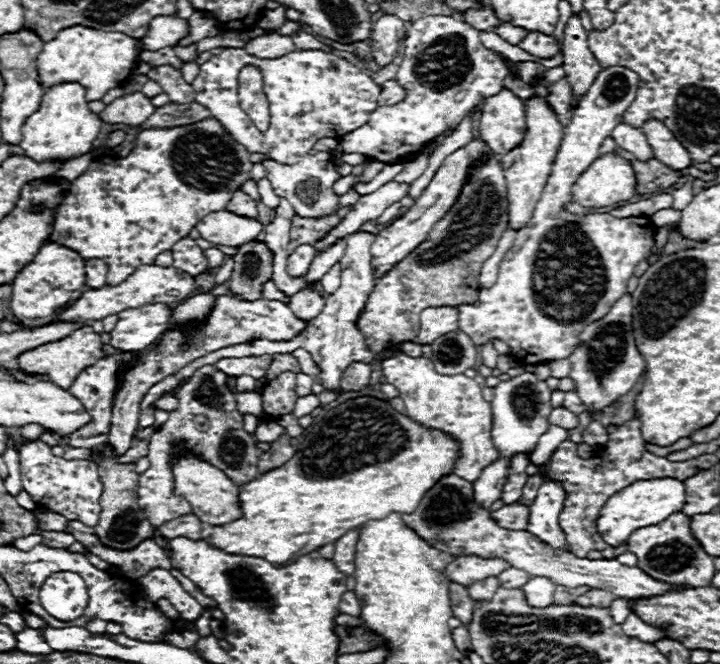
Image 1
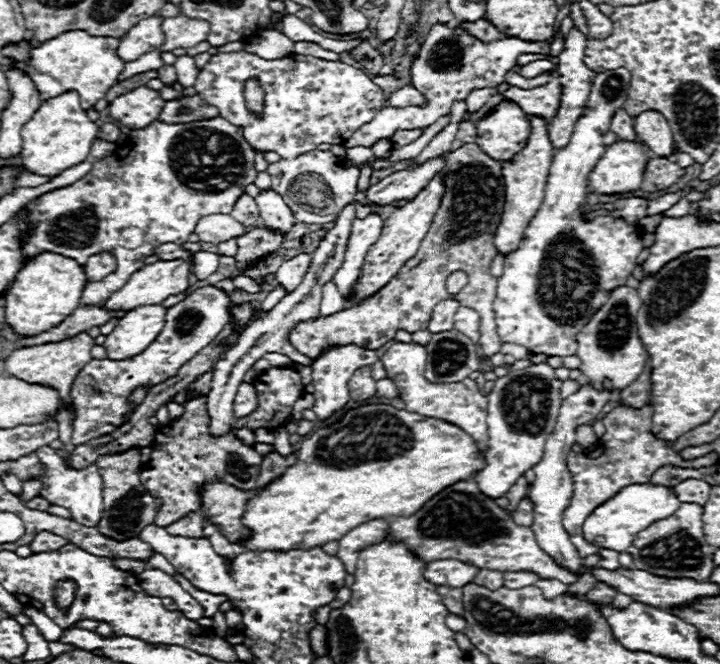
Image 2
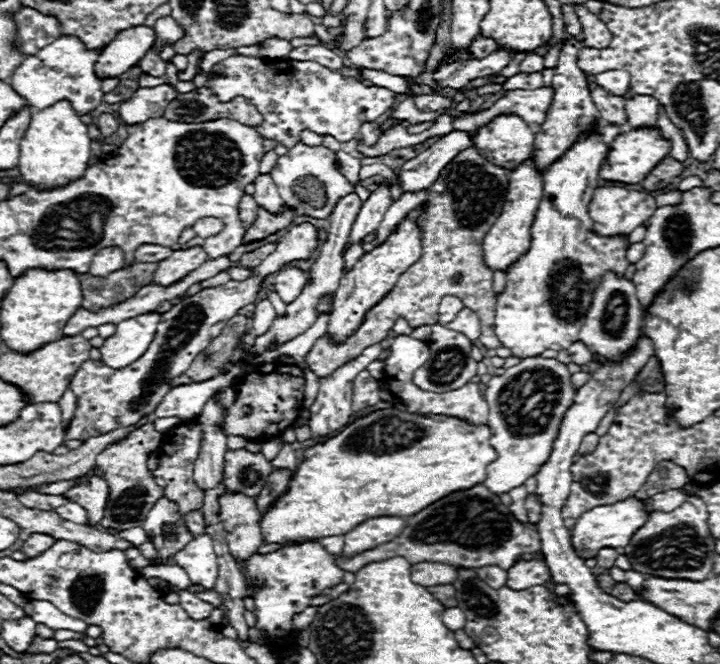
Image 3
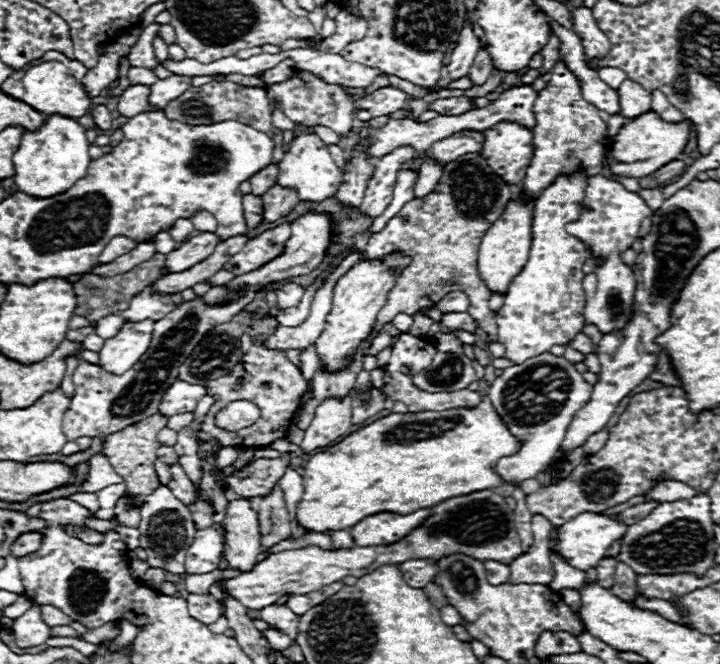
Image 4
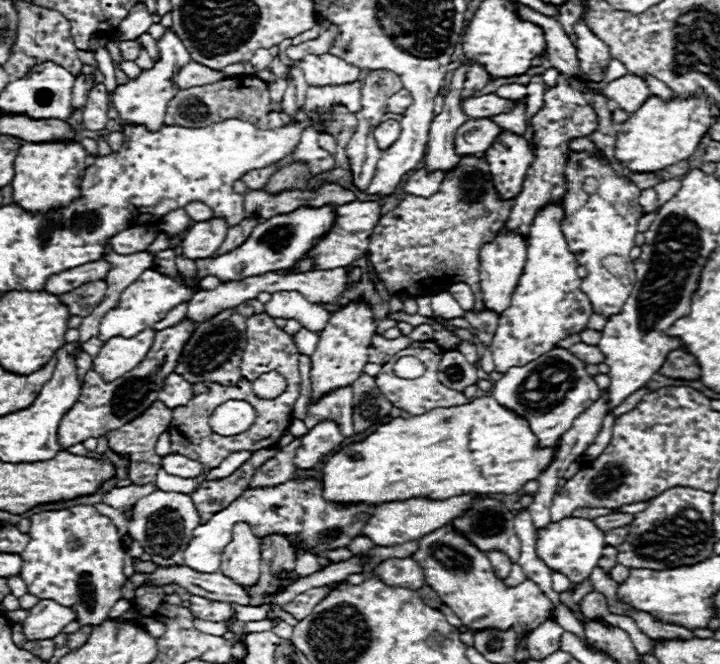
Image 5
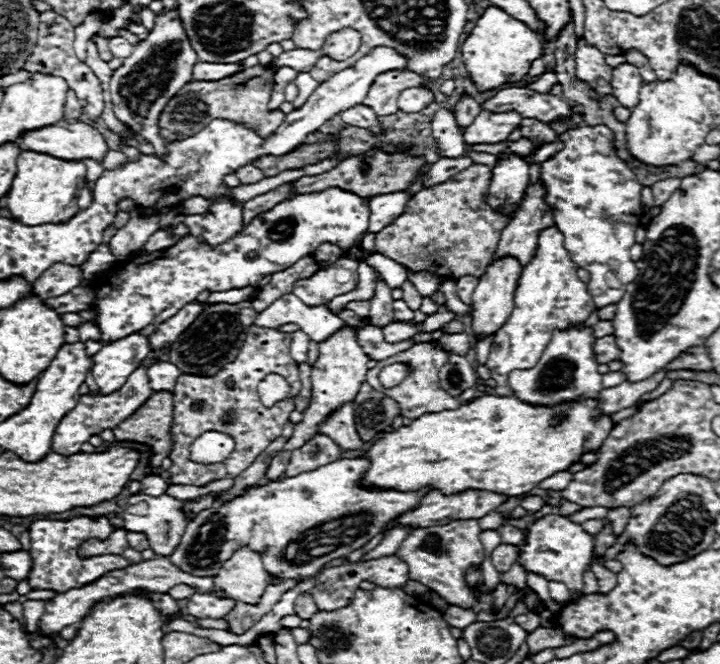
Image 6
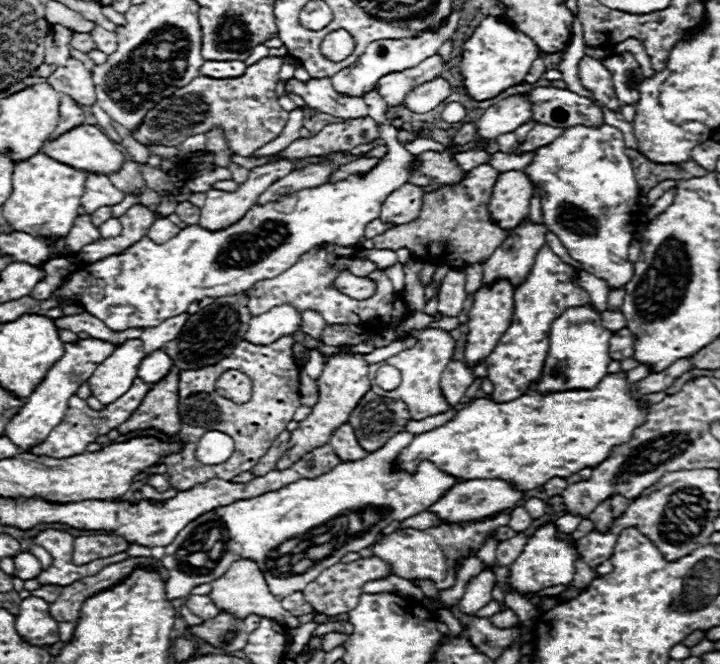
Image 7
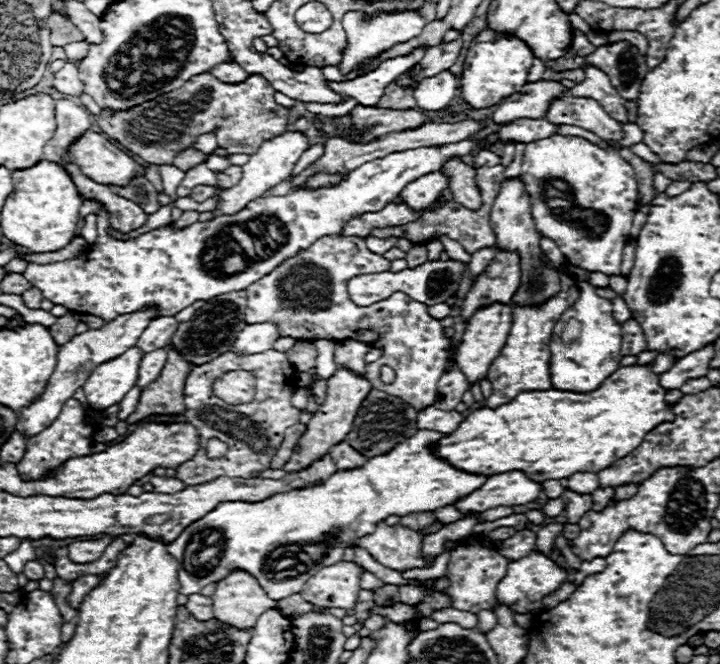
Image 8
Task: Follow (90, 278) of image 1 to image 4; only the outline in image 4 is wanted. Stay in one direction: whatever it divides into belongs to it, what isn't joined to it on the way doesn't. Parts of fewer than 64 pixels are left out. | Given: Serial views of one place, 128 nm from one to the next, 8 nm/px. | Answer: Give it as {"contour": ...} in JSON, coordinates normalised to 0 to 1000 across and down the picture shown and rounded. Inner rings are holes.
{"contour":[[[158,355],[158,358],[150,364],[147,377],[139,383],[136,398],[156,395],[161,386],[178,383],[178,380],[183,380],[189,370],[192,370],[192,364],[189,364],[189,361],[181,361],[181,358],[175,358],[175,355]]]}

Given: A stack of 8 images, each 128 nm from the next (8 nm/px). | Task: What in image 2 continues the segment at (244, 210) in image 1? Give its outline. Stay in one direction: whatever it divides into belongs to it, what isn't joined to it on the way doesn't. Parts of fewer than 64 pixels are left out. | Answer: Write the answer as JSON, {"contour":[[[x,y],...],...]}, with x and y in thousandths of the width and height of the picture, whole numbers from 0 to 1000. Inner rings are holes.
{"contour":[[[344,292],[333,295],[333,301],[325,307],[322,325],[325,325],[333,337],[347,340],[347,343],[353,343],[353,340],[358,340],[358,337],[364,334],[364,331],[361,331],[361,322],[358,322],[358,313],[356,313],[353,298],[350,298],[350,295],[344,295]]]}

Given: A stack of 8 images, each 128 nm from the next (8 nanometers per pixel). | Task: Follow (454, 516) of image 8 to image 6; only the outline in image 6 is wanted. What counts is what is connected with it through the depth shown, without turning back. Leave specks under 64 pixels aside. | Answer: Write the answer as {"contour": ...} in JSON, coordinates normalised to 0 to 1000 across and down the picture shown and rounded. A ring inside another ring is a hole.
{"contour":[[[550,789],[547,795],[542,795],[533,807],[533,813],[519,825],[514,828],[511,834],[506,834],[506,843],[508,840],[528,840],[528,837],[539,837],[539,834],[547,834],[550,825],[556,822],[556,813],[561,813],[561,807],[569,804],[569,795],[558,792],[558,789]]]}

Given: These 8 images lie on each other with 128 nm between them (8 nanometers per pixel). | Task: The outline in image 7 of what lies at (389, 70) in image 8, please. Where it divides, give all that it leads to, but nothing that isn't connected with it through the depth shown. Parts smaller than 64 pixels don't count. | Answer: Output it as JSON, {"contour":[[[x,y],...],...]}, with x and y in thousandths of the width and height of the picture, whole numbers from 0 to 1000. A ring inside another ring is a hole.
{"contour":[[[517,133],[514,139],[508,139],[508,145],[503,145],[506,154],[511,157],[511,172],[522,181],[531,184],[531,196],[528,196],[528,208],[533,214],[539,214],[539,232],[511,259],[511,262],[489,262],[481,271],[469,271],[469,274],[453,274],[447,280],[439,283],[422,283],[414,289],[406,289],[400,295],[392,295],[383,304],[372,304],[372,307],[353,307],[342,325],[336,331],[331,331],[328,337],[308,343],[308,346],[286,346],[275,337],[269,340],[258,340],[247,355],[236,358],[228,367],[217,367],[211,364],[206,355],[200,355],[194,364],[183,367],[181,373],[175,373],[167,383],[158,386],[147,386],[131,398],[117,398],[114,404],[108,404],[106,410],[100,410],[92,425],[72,440],[75,449],[81,452],[103,452],[108,461],[114,461],[122,473],[139,479],[153,497],[158,500],[169,500],[175,494],[203,494],[203,491],[217,491],[222,485],[228,485],[236,476],[247,476],[253,470],[258,470],[261,458],[281,452],[286,446],[292,449],[306,449],[306,446],[319,446],[319,443],[333,443],[342,440],[344,434],[350,434],[350,428],[367,422],[367,419],[378,419],[394,407],[400,407],[414,386],[419,386],[422,380],[433,377],[442,367],[494,367],[503,370],[506,367],[506,343],[511,334],[517,334],[519,328],[528,325],[531,319],[531,307],[533,301],[553,286],[558,277],[567,274],[567,265],[572,262],[572,247],[575,247],[575,235],[550,211],[550,193],[542,190],[542,184],[536,181],[536,154],[533,148],[522,139],[522,133]]]}

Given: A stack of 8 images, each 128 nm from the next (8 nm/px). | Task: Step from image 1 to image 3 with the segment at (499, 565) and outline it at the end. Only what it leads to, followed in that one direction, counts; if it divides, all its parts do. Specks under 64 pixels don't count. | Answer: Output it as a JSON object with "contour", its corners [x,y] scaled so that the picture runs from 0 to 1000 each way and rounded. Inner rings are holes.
{"contour":[[[581,846],[572,849],[572,873],[583,883],[606,883],[625,880],[633,870],[633,852],[608,849],[608,846]]]}

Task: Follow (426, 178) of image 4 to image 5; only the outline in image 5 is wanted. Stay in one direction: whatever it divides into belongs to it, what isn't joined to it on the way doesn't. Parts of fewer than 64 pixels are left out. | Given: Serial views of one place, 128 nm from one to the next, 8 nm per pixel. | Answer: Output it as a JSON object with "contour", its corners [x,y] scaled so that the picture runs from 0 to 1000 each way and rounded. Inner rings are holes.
{"contour":[[[644,96],[642,102],[636,102],[631,108],[631,114],[625,120],[625,130],[622,130],[622,145],[617,145],[617,163],[600,181],[594,226],[592,226],[592,235],[589,235],[589,244],[592,244],[594,256],[608,256],[608,253],[628,256],[642,238],[631,226],[631,202],[633,202],[636,190],[642,190],[650,181],[650,175],[644,175],[639,160],[636,160],[642,127],[644,127],[644,117],[647,117],[647,105],[650,102]]]}

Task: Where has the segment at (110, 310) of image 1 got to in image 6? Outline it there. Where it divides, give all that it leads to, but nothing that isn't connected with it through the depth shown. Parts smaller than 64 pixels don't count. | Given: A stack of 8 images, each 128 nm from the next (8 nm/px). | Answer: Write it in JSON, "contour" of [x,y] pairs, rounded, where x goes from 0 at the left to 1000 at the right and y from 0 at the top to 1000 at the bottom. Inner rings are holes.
{"contour":[[[306,295],[294,301],[286,322],[258,325],[258,340],[264,343],[267,355],[278,355],[278,361],[289,367],[308,367],[333,349],[336,343],[336,316],[339,304],[317,301]]]}

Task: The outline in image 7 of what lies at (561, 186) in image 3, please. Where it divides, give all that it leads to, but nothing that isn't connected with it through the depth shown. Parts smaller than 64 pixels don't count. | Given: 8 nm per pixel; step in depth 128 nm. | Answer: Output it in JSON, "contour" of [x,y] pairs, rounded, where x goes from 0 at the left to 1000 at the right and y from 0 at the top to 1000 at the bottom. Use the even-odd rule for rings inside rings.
{"contour":[[[756,367],[744,389],[739,413],[714,437],[714,476],[703,503],[689,518],[686,530],[672,542],[678,551],[678,572],[686,578],[681,599],[686,605],[708,605],[733,590],[733,584],[750,572],[756,542],[761,536],[764,488],[781,476],[786,464],[819,458],[817,440],[803,431],[800,404],[783,398],[761,367]]]}

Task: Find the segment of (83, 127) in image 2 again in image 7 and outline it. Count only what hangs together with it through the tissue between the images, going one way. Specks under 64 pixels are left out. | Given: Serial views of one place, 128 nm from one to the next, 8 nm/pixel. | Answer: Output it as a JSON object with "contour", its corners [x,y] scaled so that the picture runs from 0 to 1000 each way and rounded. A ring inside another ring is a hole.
{"contour":[[[50,232],[19,250],[19,286],[3,310],[3,325],[19,349],[36,349],[61,358],[89,358],[108,328],[117,274],[119,262],[114,256],[103,256],[100,250],[78,244],[64,232]]]}

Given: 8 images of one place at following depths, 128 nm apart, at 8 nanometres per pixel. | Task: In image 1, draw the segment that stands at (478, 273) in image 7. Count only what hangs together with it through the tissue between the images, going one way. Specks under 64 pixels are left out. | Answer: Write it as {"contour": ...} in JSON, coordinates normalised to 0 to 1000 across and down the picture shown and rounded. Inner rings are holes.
{"contour":[[[631,461],[592,464],[586,470],[586,494],[581,500],[581,509],[575,509],[572,515],[600,518],[600,512],[606,512],[608,506],[631,497],[636,497],[636,467]]]}

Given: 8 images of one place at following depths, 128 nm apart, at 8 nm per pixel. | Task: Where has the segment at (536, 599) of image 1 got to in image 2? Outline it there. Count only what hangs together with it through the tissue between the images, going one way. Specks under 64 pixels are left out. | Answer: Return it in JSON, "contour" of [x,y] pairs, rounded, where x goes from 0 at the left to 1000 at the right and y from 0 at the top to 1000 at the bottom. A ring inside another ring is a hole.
{"contour":[[[747,873],[744,883],[756,892],[758,901],[772,901],[772,898],[789,892],[789,880],[775,877],[775,873]]]}

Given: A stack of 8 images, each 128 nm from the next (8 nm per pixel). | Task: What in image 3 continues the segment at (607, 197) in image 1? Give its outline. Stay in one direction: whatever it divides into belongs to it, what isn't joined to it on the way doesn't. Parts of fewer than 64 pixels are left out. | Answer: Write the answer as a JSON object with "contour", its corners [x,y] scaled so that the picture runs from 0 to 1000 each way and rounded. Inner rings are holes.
{"contour":[[[883,193],[878,199],[864,199],[856,205],[856,211],[847,217],[844,235],[839,238],[839,247],[833,253],[833,268],[850,271],[850,274],[869,274],[869,277],[889,277],[917,241],[928,235],[933,226],[933,214],[922,208],[917,193]]]}

